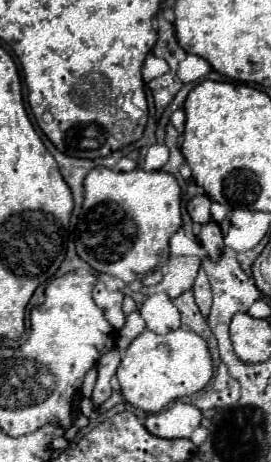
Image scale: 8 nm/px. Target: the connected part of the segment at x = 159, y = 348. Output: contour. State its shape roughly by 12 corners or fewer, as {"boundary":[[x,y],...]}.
{"boundary":[[145,329],[117,367],[123,397],[147,413],[201,391],[207,341]]}

